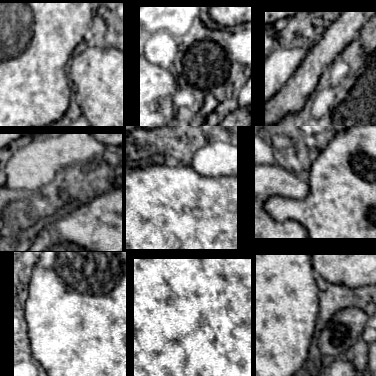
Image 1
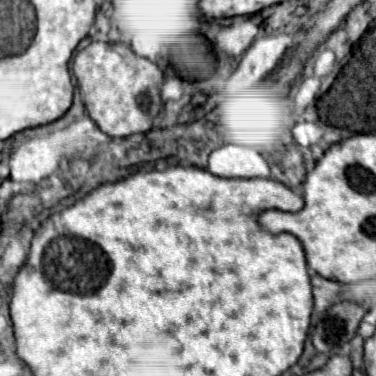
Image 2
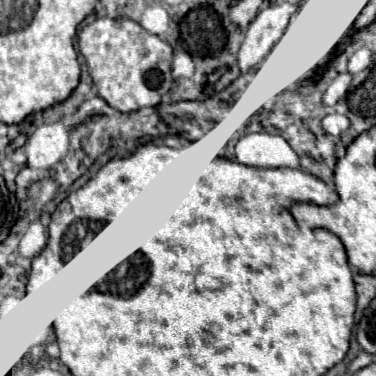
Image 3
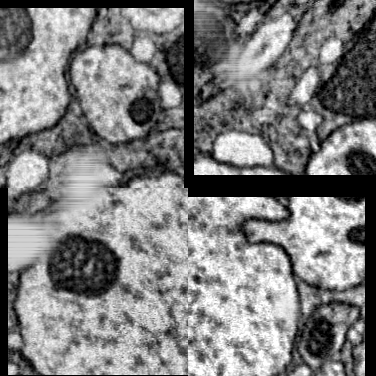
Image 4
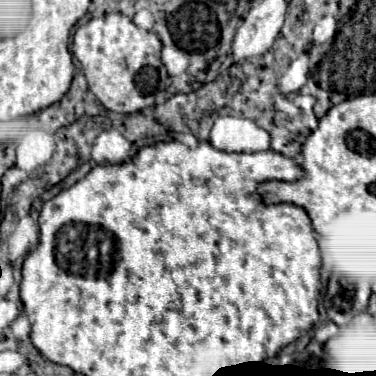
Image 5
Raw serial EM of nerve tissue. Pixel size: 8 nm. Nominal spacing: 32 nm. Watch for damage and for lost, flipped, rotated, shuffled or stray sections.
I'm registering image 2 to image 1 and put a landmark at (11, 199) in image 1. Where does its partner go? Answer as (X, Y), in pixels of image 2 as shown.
(15, 191)

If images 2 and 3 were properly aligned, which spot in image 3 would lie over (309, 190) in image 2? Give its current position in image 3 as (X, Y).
(343, 181)

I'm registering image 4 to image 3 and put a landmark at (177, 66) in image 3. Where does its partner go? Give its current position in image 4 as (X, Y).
(163, 96)

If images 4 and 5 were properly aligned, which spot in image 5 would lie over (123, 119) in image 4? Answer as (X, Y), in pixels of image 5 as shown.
(128, 90)

